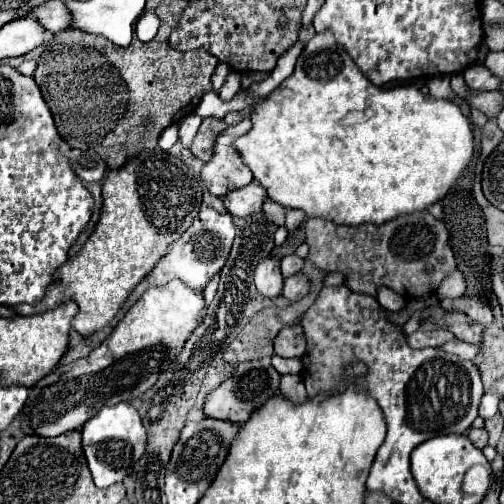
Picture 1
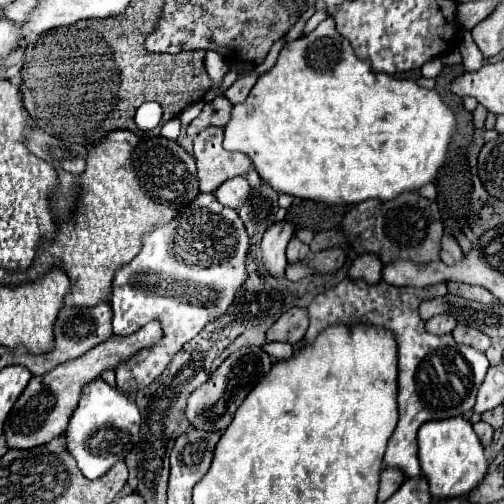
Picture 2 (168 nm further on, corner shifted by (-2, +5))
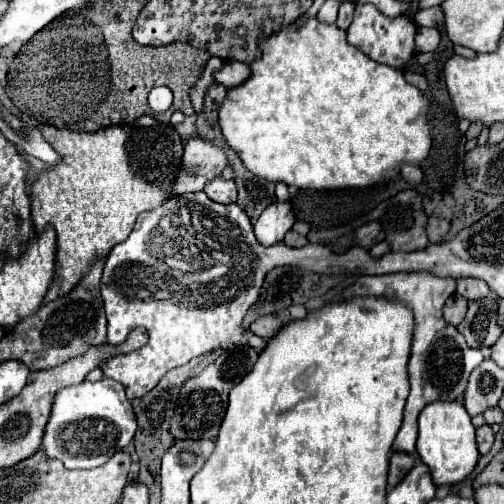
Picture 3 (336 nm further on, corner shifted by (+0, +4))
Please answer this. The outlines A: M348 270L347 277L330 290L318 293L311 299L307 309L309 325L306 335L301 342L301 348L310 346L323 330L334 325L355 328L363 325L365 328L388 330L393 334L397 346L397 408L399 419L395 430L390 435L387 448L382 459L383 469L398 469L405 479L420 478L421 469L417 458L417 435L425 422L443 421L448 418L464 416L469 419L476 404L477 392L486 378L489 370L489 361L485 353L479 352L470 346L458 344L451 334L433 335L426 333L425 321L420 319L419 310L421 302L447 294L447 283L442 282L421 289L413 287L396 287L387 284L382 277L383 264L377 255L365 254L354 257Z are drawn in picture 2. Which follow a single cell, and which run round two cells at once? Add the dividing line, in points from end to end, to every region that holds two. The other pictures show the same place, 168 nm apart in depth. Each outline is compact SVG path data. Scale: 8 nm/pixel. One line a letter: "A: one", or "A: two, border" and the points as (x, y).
A: two, border (348, 278), (361, 278), (371, 284), (379, 282), (382, 278)

